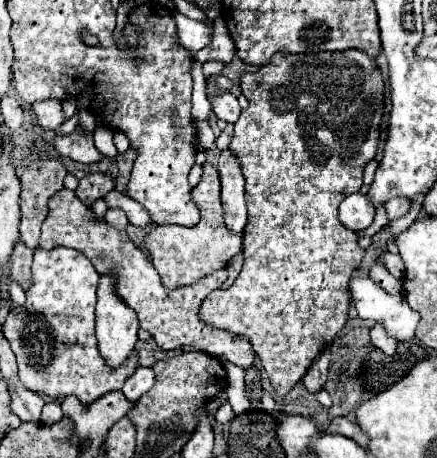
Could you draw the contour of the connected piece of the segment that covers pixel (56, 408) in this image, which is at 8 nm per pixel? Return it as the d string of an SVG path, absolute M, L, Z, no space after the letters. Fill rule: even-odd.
M48 402L42 410L40 423L44 425L52 425L62 418L62 412L60 412L60 404L54 404L54 402Z

